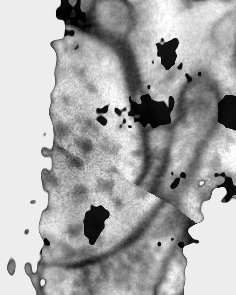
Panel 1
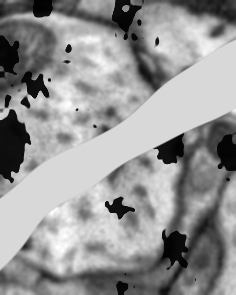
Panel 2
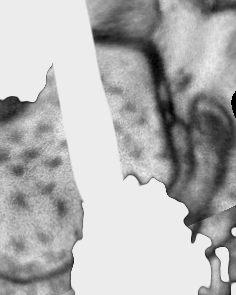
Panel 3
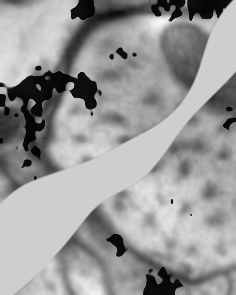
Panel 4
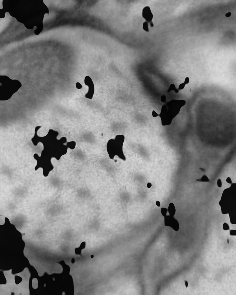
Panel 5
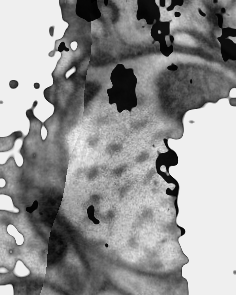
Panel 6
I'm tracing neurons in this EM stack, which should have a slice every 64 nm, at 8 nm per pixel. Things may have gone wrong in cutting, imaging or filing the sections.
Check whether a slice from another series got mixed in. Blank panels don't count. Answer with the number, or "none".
none

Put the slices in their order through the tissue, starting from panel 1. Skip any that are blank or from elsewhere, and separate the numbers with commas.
1, 3, 4, 2, 5, 6

